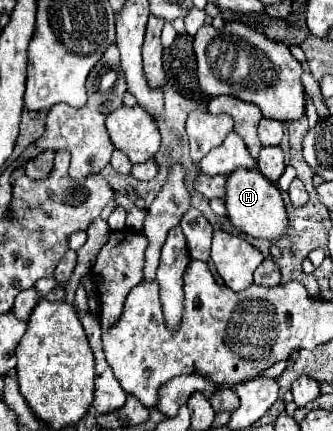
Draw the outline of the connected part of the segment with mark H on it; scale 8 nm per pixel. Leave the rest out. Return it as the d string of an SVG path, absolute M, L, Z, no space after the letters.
M238 169L228 175L226 209L232 225L250 237L278 241L280 237L288 235L288 213L282 201L282 193L258 169Z

